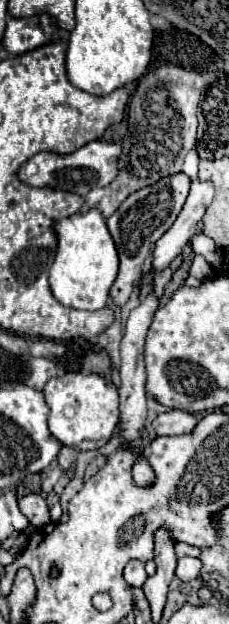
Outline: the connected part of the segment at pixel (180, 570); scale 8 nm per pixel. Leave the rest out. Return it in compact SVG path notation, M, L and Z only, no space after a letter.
M183 557L178 559L175 575L183 582L188 582L198 577L202 564L198 558Z

